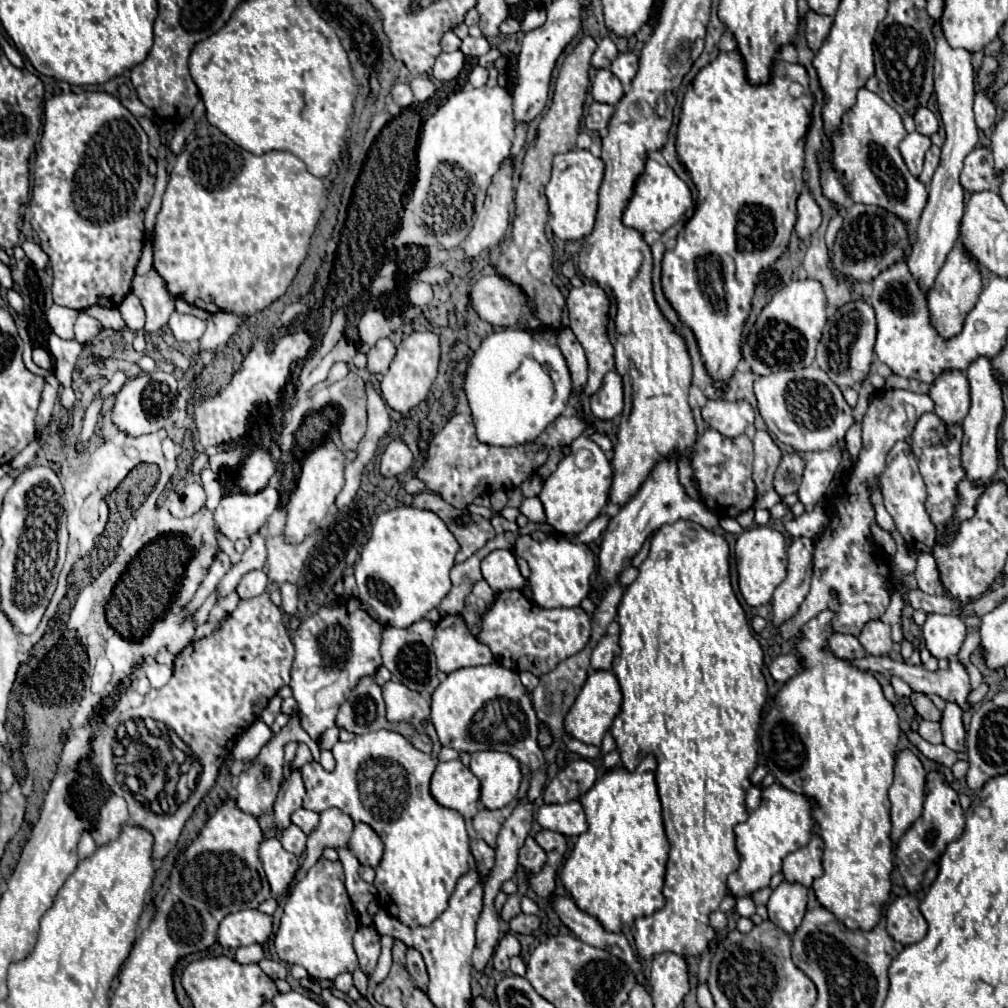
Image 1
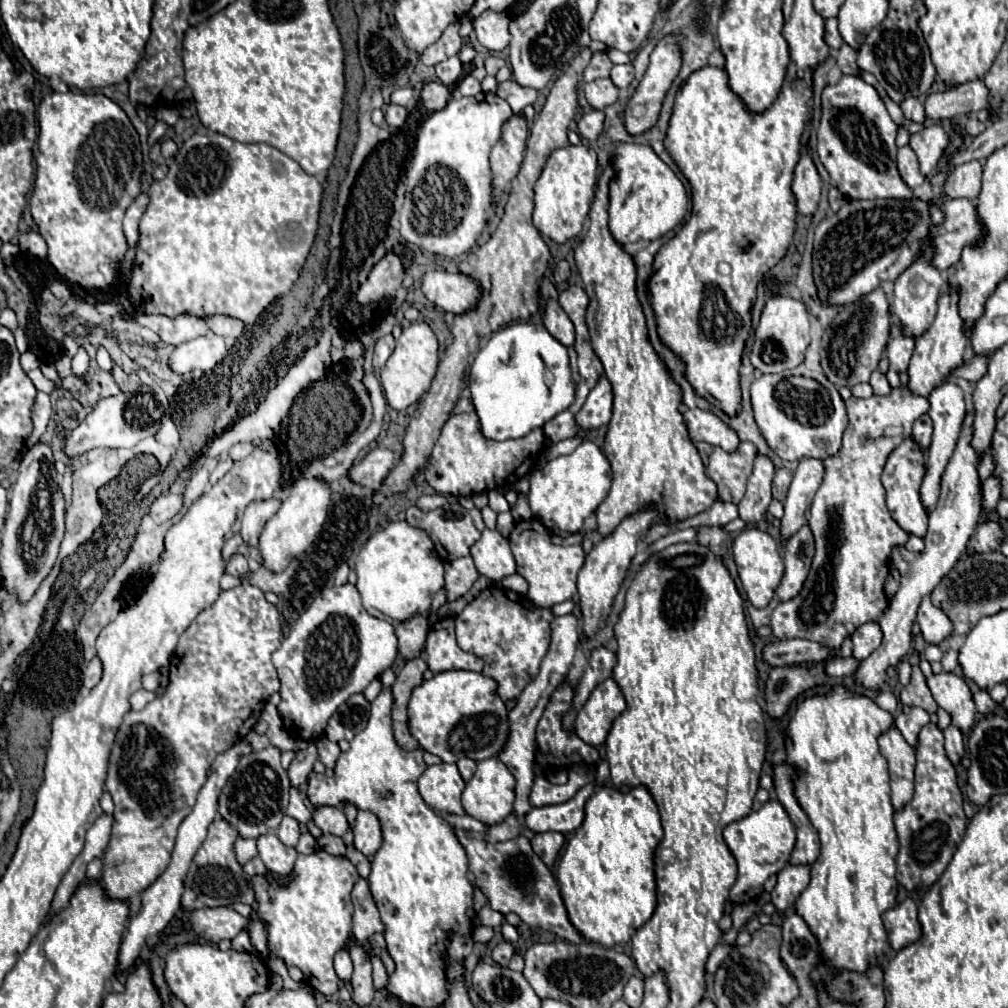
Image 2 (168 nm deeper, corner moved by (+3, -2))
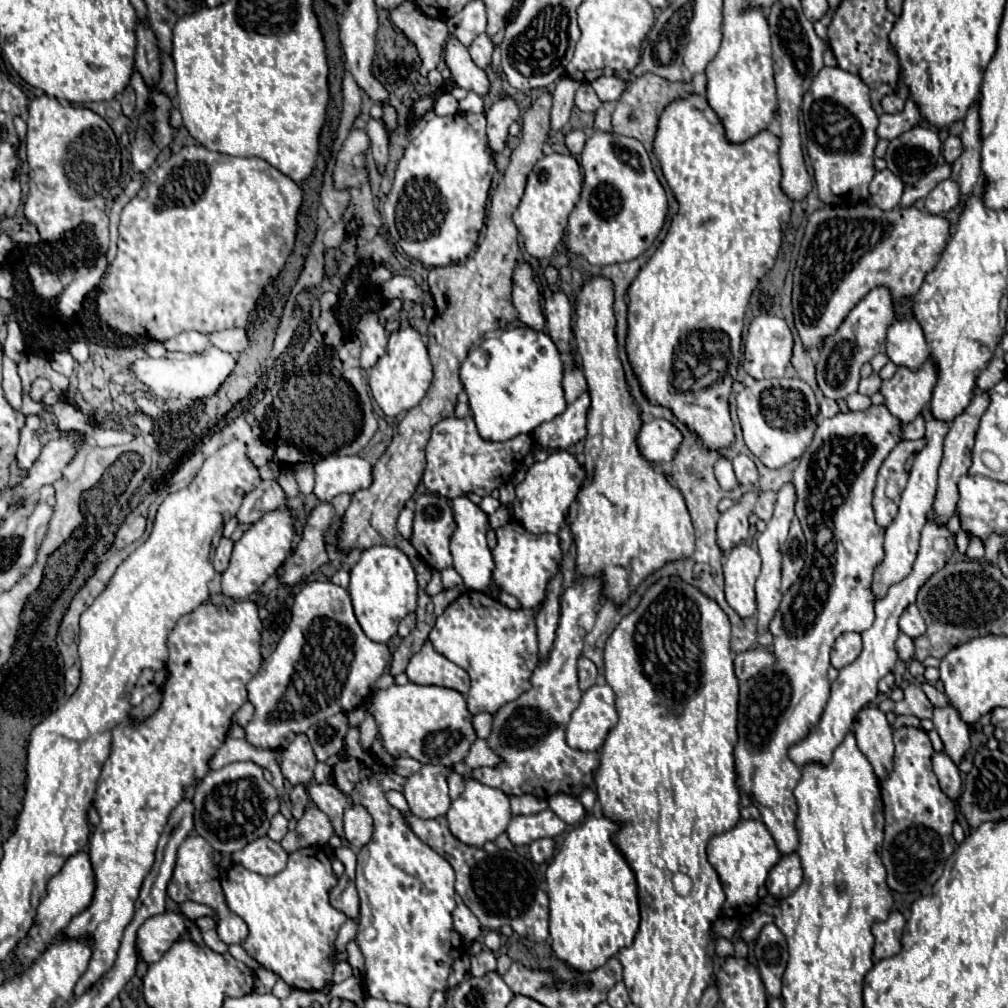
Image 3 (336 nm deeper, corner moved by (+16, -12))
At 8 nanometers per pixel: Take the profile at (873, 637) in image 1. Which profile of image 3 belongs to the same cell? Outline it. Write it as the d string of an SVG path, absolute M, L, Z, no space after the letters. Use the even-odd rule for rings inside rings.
M844 632L836 640L836 644L832 648L832 666L838 668L838 670L848 666L860 656L860 652L862 652L862 638L860 638L860 634Z

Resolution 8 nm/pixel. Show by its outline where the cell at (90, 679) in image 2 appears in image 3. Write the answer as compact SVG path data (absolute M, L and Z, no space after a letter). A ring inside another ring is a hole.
M72 666L68 672L66 672L66 682L64 682L64 690L68 696L72 696L76 692L80 684L80 668L78 666Z

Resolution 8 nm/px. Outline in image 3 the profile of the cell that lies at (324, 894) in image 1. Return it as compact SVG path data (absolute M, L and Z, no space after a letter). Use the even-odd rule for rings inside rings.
M316 848L292 852L288 866L276 876L260 876L240 864L230 866L222 874L226 904L250 930L242 948L266 970L278 974L290 988L320 992L332 982L332 944L346 922L346 916L328 900L336 882L338 878L332 872L326 852Z

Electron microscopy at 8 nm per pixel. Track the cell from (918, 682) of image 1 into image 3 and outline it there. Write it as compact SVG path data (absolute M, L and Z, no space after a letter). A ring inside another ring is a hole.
M950 702L946 706L942 706L942 708L934 706L932 722L934 722L934 728L936 728L938 736L944 742L946 754L956 764L960 764L960 760L964 758L966 750L970 748L970 730L968 730L968 724L960 718L958 710Z

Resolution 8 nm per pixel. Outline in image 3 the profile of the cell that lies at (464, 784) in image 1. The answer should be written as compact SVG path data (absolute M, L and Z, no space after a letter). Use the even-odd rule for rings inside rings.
M422 766L420 772L412 774L404 786L404 798L414 816L432 820L448 812L448 776L450 768L446 766Z

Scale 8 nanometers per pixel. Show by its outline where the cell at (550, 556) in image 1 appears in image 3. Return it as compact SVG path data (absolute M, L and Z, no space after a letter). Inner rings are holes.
M510 520L506 526L496 530L498 544L492 550L494 556L494 586L516 596L522 608L540 608L546 600L548 582L560 572L562 550L556 534L532 534L520 522Z

